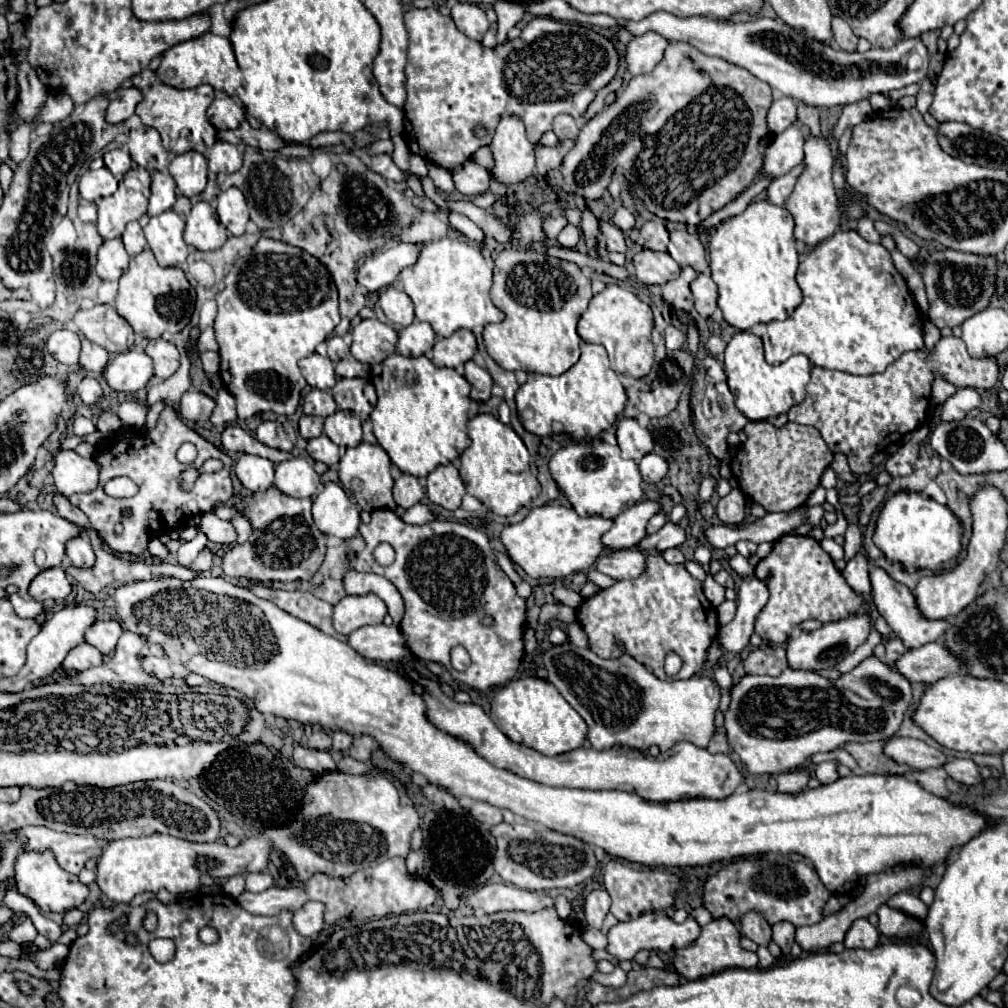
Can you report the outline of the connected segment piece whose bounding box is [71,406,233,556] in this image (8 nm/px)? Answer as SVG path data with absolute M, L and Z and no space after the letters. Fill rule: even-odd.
M165 406L165 410L159 416L157 428L151 432L123 432L121 436L113 436L103 444L99 444L99 451L95 456L95 461L101 466L101 480L99 486L93 492L87 494L77 494L71 496L71 502L81 506L81 510L89 516L91 526L99 532L101 540L105 544L111 546L111 550L121 552L121 554L141 554L147 550L147 540L159 530L167 530L167 528L183 528L183 520L187 516L193 514L203 514L203 512L211 512L217 504L227 502L233 496L233 486L231 486L231 464L233 460L223 454L221 450L217 450L213 444L209 444L207 440L203 440L197 432L189 430L179 416L175 414L173 408ZM183 442L191 442L197 448L197 460L189 466L193 468L201 468L205 460L209 458L217 458L223 462L223 468L219 472L213 474L199 474L195 486L191 492L183 492L177 484L177 478L181 474L181 470L185 470L185 466L175 458L179 446ZM117 476L127 476L131 480L135 480L135 484L139 486L139 492L133 498L105 498L103 486ZM125 508L131 508L131 516L123 516L121 512ZM121 524L123 530L115 532L113 526Z

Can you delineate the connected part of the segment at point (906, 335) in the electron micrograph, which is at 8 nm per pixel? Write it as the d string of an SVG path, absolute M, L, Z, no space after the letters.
M837 230L827 240L819 242L799 264L797 284L803 290L803 302L787 320L769 322L763 336L765 360L773 366L785 362L793 354L805 354L815 366L821 368L841 370L847 374L877 374L895 362L903 352L925 346L919 308L913 296L909 302L909 288L903 276L895 270L889 250L881 244L863 240L855 230Z

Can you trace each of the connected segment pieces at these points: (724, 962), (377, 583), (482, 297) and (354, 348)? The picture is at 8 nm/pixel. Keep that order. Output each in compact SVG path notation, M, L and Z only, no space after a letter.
M727 918L713 920L701 928L699 938L691 946L675 950L675 956L673 956L675 970L679 972L679 976L687 980L697 980L697 978L721 972L725 968L757 968L757 954L743 950L739 944L739 938L741 934L731 920Z
M351 570L345 574L345 590L351 596L365 596L365 594L379 596L387 604L394 625L399 625L405 614L405 602L401 598L399 590L383 576Z
M443 238L425 244L419 260L399 274L399 286L413 300L415 318L431 324L439 338L447 338L461 328L473 330L505 318L489 298L491 268L481 256L481 248L459 238Z
M361 320L353 330L353 344L351 344L351 354L355 360L365 362L365 364L381 364L387 356L395 352L395 342L397 342L397 332L375 320Z

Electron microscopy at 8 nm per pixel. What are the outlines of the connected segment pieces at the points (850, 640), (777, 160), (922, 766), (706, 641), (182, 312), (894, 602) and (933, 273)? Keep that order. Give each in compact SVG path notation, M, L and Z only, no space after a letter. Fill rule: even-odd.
M869 612L853 614L845 620L823 624L813 632L795 632L787 642L787 660L791 668L797 670L827 670L835 668L847 654L851 654L859 644L863 644L871 632L871 616Z
M791 124L785 132L777 134L767 148L767 156L763 162L763 172L767 176L783 176L799 162L803 162L803 144L807 140L807 132L799 124Z
M893 737L885 744L885 754L891 756L899 764L907 764L915 770L929 770L941 768L947 762L947 756L915 738Z
M649 556L647 558L647 570L643 576L633 578L633 580L621 580L617 584L613 584L611 588L601 590L599 594L587 598L579 608L577 608L577 622L581 624L581 628L585 630L585 634L589 636L589 648L601 656L601 658L617 658L623 652L627 652L629 656L633 656L637 662L641 660L657 678L661 680L669 680L669 676L663 670L663 660L669 652L679 654L679 658L683 660L683 668L679 670L679 676L673 676L677 680L685 680L691 678L693 674L697 674L705 662L705 654L709 644L713 642L713 638L717 636L717 612L711 606L711 602L707 602L707 598L703 596L703 586L699 580L695 580L685 566L671 566L663 560L663 556ZM613 640L621 640L623 648L615 646Z
M147 248L129 262L129 270L121 276L115 310L131 324L137 336L159 338L163 332L177 334L189 324L193 302L195 290L187 282L185 272L181 268L161 268Z
M873 566L871 568L871 586L873 586L873 600L875 600L875 606L879 610L879 614L887 620L889 628L897 634L897 638L903 640L903 644L907 648L919 648L923 644L929 644L929 642L937 642L939 638L945 636L947 628L949 628L949 622L947 620L929 620L921 614L919 606L917 606L917 600L915 596L911 594L911 590L899 582L895 582L885 570Z
M939 250L929 252L927 260L913 260L909 258L911 266L921 274L929 298L929 320L937 328L955 328L961 326L973 314L985 310L995 296L995 282L999 272L999 260L995 256L981 256L981 254L967 254L959 250Z

